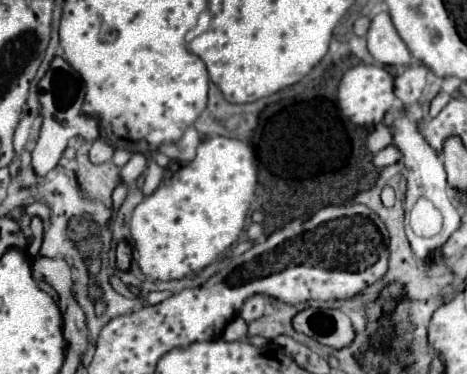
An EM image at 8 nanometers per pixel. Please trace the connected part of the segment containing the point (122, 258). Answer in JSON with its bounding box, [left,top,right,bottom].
[116,241,132,271]

